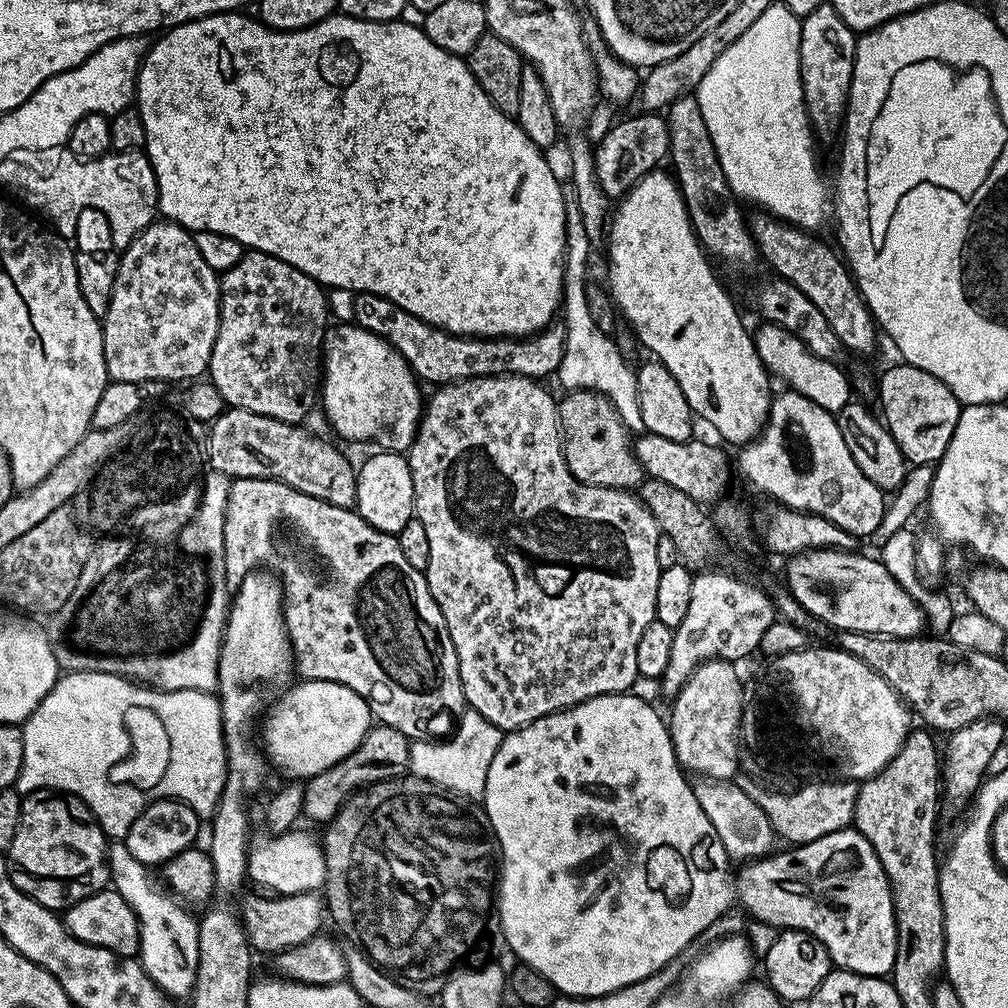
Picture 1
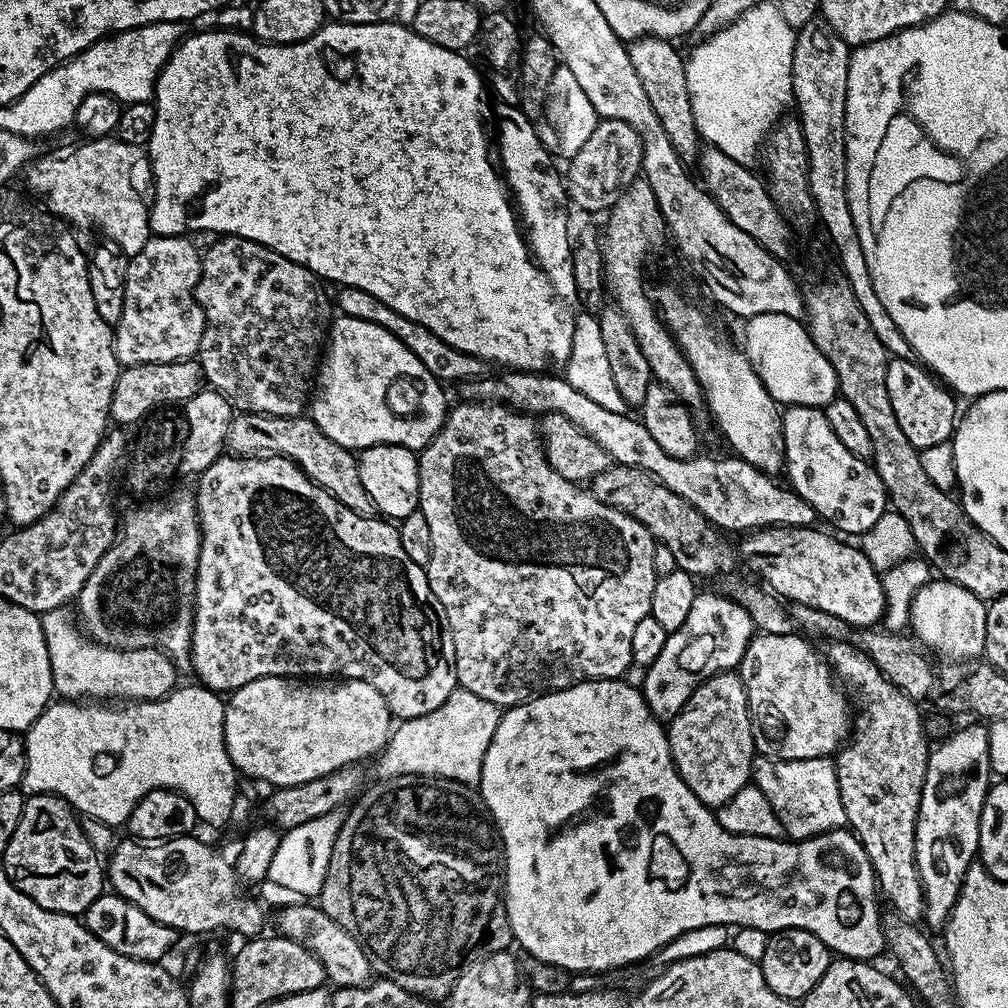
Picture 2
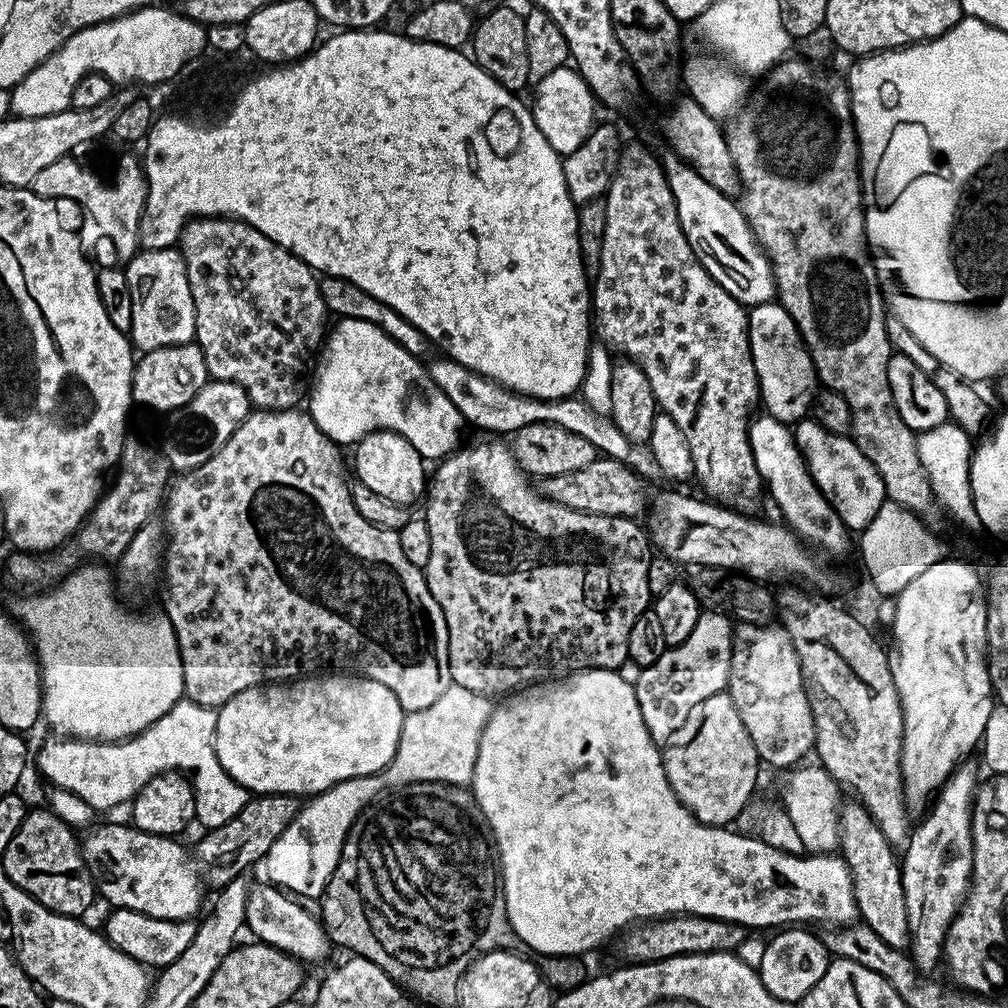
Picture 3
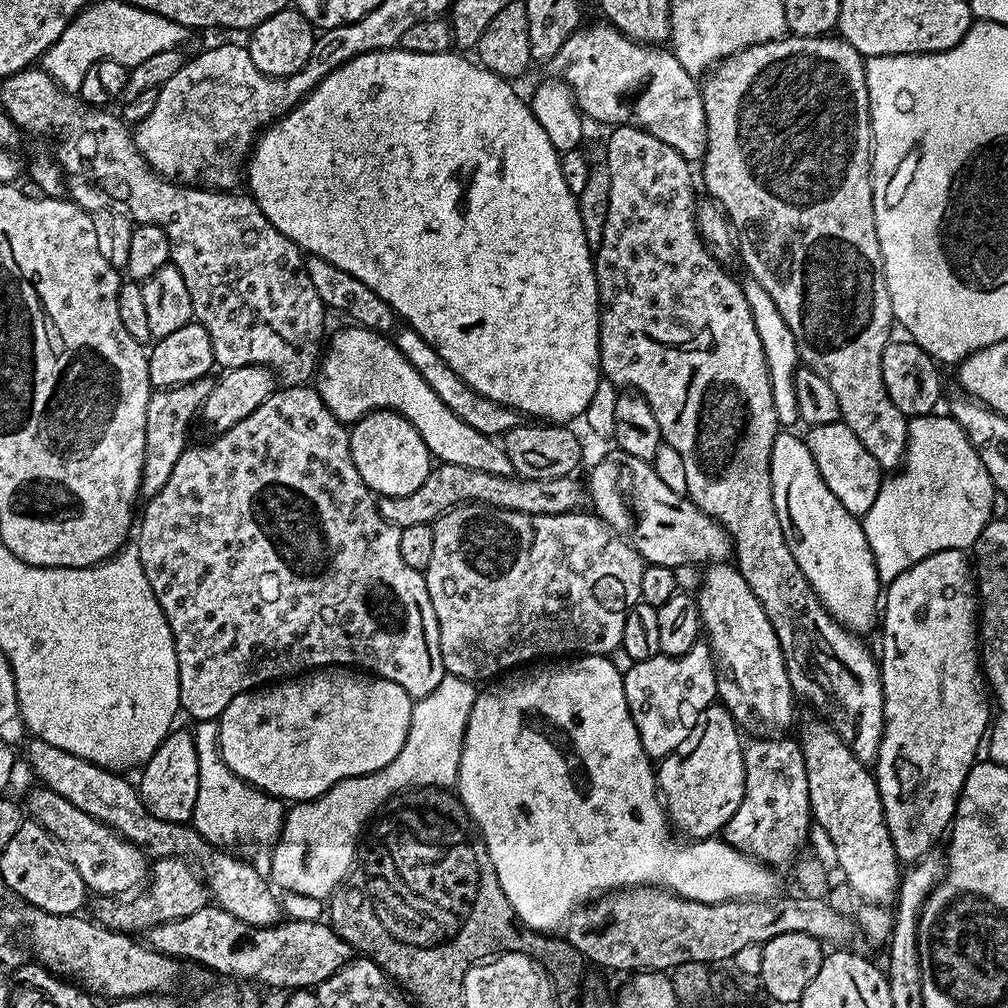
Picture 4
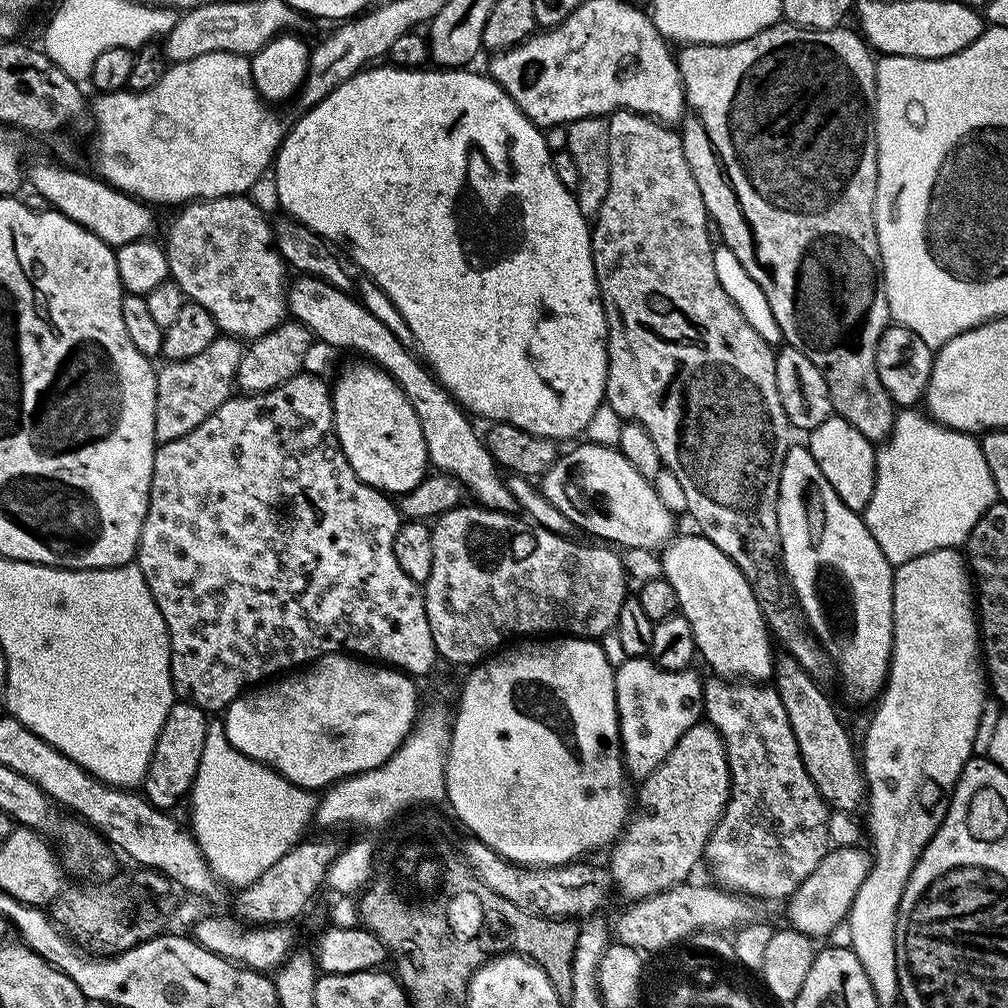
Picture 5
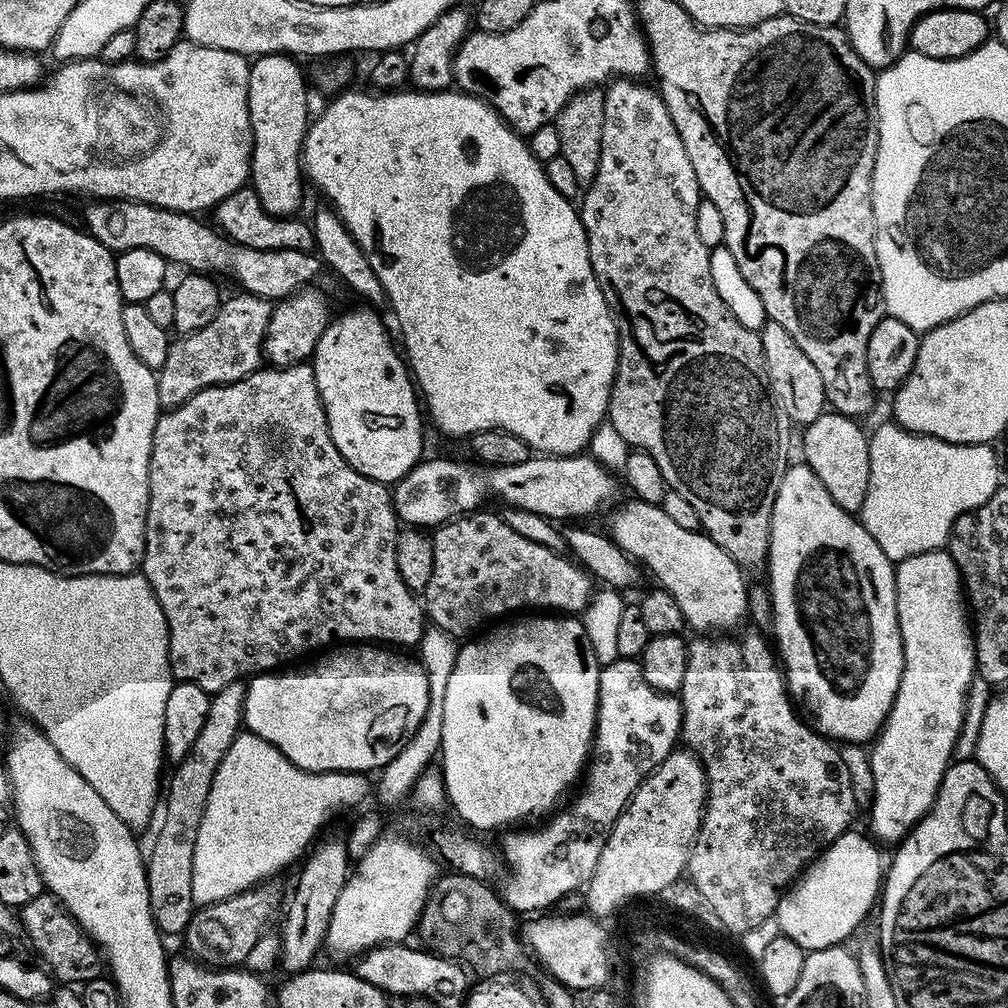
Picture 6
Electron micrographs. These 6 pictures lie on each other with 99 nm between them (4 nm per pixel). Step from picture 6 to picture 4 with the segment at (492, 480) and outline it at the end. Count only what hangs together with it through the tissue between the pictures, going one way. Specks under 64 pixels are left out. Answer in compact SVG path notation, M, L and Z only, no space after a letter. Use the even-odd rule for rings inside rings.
M619 450L613 453L613 456L608 456L593 466L588 484L586 480L586 492L590 497L590 504L592 500L596 507L593 508L595 515L620 533L644 561L680 570L683 569L683 564L722 564L733 555L732 540L724 526L709 518L687 495L674 494L674 490L670 490L670 486L666 486L666 482L658 478L649 461L628 456Z

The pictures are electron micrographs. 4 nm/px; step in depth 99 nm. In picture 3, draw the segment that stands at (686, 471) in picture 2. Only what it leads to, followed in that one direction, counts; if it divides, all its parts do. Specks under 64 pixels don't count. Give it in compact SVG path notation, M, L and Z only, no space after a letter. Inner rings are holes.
M439 358L433 364L427 365L430 378L447 398L450 398L455 409L460 413L463 423L470 426L473 424L476 428L481 428L481 433L495 434L500 438L511 437L518 430L522 430L522 426L535 426L538 422L546 422L550 426L562 426L562 430L570 430L570 434L578 434L578 438L586 438L586 442L590 442L595 446L597 453L603 454L609 460L620 460L627 464L629 468L636 471L636 475L645 481L660 480L661 472L658 462L654 460L654 454L643 444L632 444L630 438L626 438L626 434L622 434L622 430L618 430L618 426L614 424L612 419L607 415L594 411L579 395L567 396L561 400L543 400L542 398L534 398L526 394L518 394L513 388L502 386L498 382L494 382L490 378L486 378L482 374L478 374L474 370L470 370L466 366L462 366L462 362L454 362L447 358Z

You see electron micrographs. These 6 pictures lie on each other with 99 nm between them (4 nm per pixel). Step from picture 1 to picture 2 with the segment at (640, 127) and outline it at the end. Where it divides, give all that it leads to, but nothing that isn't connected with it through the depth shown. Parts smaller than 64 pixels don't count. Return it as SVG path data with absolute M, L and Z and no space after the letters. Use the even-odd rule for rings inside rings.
M600 120L578 154L567 161L566 196L584 212L607 213L641 175L644 166L642 138L634 126L617 120Z

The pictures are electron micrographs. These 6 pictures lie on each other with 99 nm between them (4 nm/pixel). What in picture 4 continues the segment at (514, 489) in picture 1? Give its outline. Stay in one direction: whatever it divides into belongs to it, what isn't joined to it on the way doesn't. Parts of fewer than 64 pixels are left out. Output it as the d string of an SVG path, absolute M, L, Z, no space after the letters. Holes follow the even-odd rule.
M461 504L459 508L451 508L446 514L442 514L436 523L432 525L434 530L434 551L430 557L430 566L424 573L424 581L426 582L426 590L430 594L430 602L434 606L434 614L438 618L438 642L442 646L442 662L447 675L457 676L463 680L471 680L473 682L492 682L497 678L503 677L505 674L511 673L513 670L519 669L521 666L531 665L533 662L543 661L545 658L572 658L577 654L586 656L607 656L613 655L612 651L617 651L622 642L622 629L626 627L626 614L630 614L630 610L635 604L641 603L640 591L642 590L642 570L646 567L646 561L633 550L631 544L624 539L620 533L616 532L595 514L587 516L584 510L574 512L563 512L557 516L531 516L525 512L515 512L514 510L506 510L505 508L493 508L487 504Z

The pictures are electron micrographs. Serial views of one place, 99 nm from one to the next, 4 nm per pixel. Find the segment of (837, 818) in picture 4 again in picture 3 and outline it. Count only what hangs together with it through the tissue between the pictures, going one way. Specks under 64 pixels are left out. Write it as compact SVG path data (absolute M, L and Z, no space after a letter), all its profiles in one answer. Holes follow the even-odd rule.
M846 803L839 809L839 855L848 863L852 883L856 886L856 910L861 921L887 945L905 949L909 940L909 919L906 918L906 894L900 877L901 861L897 849L859 803Z

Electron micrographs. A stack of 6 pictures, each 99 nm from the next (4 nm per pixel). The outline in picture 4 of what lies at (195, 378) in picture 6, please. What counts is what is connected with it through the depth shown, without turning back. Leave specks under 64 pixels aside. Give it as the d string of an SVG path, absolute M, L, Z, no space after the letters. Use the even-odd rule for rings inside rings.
M205 378L182 386L153 391L150 402L146 406L146 446L140 479L141 497L147 498L158 494L158 490L162 490L162 486L170 478L170 473L174 470L174 462L178 462L184 449L189 447L188 427L191 426L192 419L197 419L201 415L201 408L212 386L213 381Z

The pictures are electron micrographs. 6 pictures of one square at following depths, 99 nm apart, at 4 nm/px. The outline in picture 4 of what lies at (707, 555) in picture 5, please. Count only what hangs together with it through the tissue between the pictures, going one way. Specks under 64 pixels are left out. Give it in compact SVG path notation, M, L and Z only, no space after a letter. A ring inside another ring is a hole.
M725 562L711 565L707 571L709 572L704 576L704 585L701 586L700 592L698 591L698 603L702 632L708 647L712 649L712 658L716 666L716 694L719 703L727 708L741 729L749 728L752 734L762 736L779 733L776 732L779 728L788 728L792 724L794 693L786 662L782 658L780 643L774 634L774 626L770 626L770 618L766 618L762 602L754 598L739 568Z

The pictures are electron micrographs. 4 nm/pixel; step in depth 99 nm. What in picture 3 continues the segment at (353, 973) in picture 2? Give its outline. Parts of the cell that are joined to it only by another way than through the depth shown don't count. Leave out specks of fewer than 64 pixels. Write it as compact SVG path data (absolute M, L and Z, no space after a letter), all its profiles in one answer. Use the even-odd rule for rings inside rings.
M263 882L251 889L246 902L246 918L244 923L247 931L252 931L257 941L261 944L269 944L278 950L288 952L305 965L311 966L328 956L330 941L327 931L315 915L311 916L303 908L299 899L293 898L289 893ZM316 919L316 920L315 920Z

